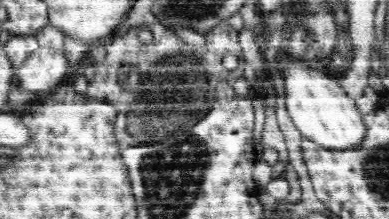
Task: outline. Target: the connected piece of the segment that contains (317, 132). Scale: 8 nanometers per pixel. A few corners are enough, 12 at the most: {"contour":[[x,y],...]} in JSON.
{"contour":[[299,61],[285,71],[302,138],[335,151],[363,144],[355,100]]}

